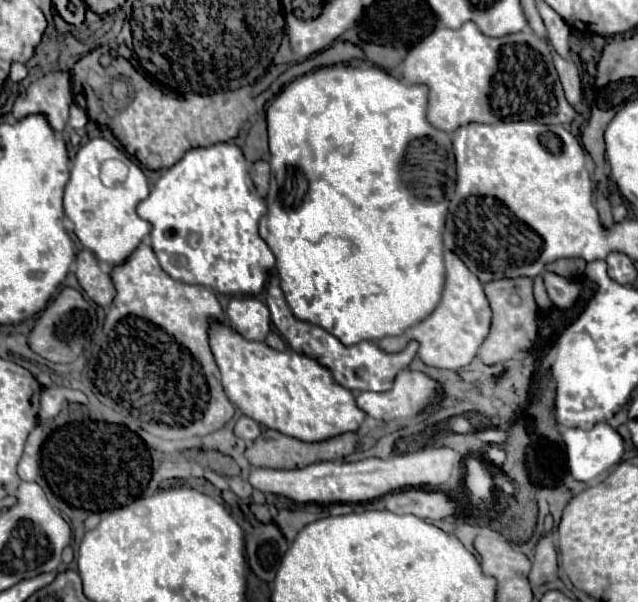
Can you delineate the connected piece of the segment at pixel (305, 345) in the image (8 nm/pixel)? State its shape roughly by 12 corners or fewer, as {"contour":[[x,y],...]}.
{"contour":[[279,279],[267,285],[273,325],[355,393],[389,391],[417,341],[385,353],[373,341],[341,345],[293,317]]}

